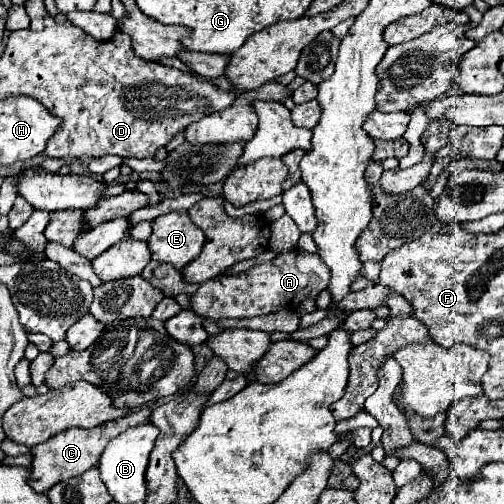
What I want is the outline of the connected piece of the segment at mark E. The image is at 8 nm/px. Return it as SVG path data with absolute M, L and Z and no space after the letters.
M170 211L152 221L152 235L148 239L148 245L152 251L152 259L172 263L180 271L186 263L190 263L194 257L200 255L204 247L204 233L202 229L194 227L194 223L190 223L188 211Z

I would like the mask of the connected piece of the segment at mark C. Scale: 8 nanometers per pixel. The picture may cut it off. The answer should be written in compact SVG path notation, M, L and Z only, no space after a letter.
M140 407L138 411L122 417L122 419L116 419L116 421L106 421L98 427L92 427L92 429L68 429L68 431L62 431L54 437L50 437L48 441L32 447L32 455L34 455L34 461L32 461L32 477L30 477L30 485L34 487L34 491L40 491L40 493L46 493L52 485L64 481L64 479L70 479L70 477L78 477L82 475L84 471L92 469L106 443L114 437L118 437L122 431L130 429L130 427L136 427L136 425L142 425L142 423L150 423L150 415L152 415L152 409L150 407Z

